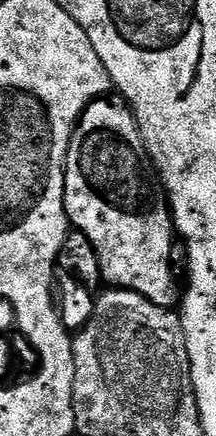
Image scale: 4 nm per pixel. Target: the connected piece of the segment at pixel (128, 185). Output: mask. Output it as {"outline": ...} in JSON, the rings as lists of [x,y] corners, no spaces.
{"outline":[[[111,97],[92,100],[67,141],[67,167],[63,174],[61,170],[63,213],[88,238],[99,261],[99,277],[108,287],[132,290],[157,306],[171,308],[181,298],[171,275],[171,211],[143,171],[139,123],[131,107],[122,97]]]}

